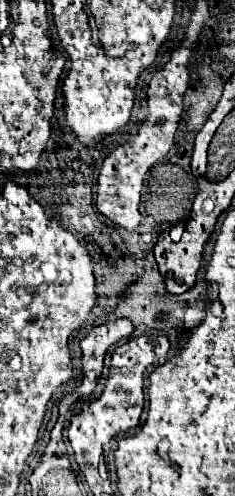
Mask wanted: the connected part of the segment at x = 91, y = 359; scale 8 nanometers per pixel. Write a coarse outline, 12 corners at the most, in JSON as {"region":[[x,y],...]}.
{"region":[[127,318],[93,328],[81,340],[83,374],[99,376],[107,348],[129,338]]}

